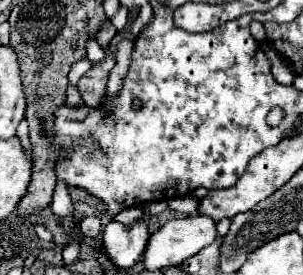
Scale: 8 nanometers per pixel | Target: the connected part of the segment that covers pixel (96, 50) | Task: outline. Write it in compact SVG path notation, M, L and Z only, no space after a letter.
M90 37L90 39L88 40L86 50L88 59L93 65L101 62L105 56L104 50L93 37Z

